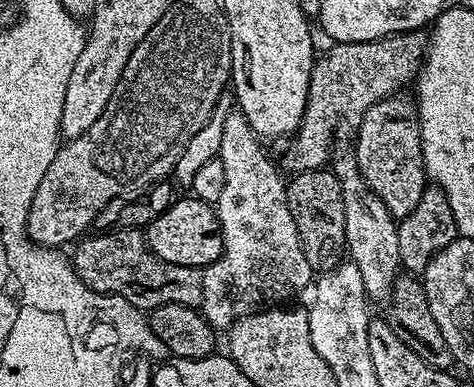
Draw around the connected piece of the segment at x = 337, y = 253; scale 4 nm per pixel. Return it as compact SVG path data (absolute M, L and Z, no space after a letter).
M330 168L321 170L299 170L289 179L286 195L296 220L296 230L304 256L308 256L311 271L325 272L343 261L347 249L345 240L344 193L340 180Z

